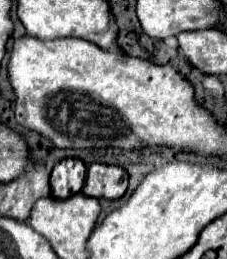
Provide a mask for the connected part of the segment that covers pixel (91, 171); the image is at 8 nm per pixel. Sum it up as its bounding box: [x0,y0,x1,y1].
[82,163,128,199]

